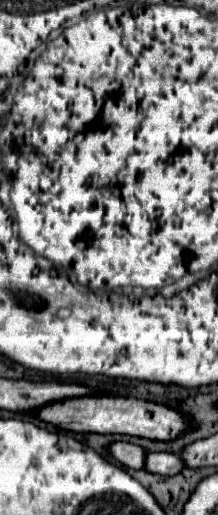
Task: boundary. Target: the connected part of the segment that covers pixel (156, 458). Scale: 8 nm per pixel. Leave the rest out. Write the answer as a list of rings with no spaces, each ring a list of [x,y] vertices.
[[[159,452],[159,454],[149,454],[147,456],[147,468],[153,474],[161,474],[161,476],[175,476],[183,470],[183,460],[177,454],[171,452]]]

